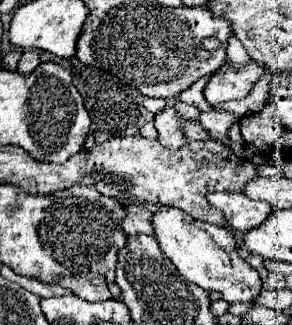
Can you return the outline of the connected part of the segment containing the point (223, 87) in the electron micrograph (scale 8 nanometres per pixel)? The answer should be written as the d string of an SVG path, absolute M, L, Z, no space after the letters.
M253 60L247 64L225 62L215 74L211 74L211 78L205 86L205 98L211 106L217 106L217 104L229 102L229 100L241 100L253 90L255 82L265 72L267 72L267 68Z

